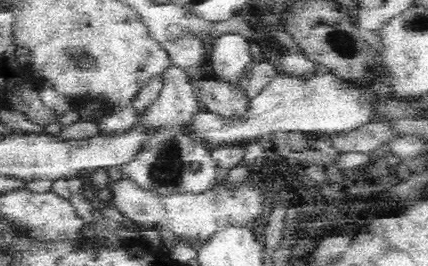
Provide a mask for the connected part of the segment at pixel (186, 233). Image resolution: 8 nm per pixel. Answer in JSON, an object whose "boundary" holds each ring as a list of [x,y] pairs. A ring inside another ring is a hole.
{"boundary":[[[223,176],[218,179],[218,185],[213,190],[205,191],[204,194],[172,194],[169,196],[158,196],[154,192],[148,192],[128,177],[110,181],[112,198],[109,202],[119,209],[122,215],[136,221],[144,228],[154,228],[172,231],[175,235],[185,237],[197,250],[206,243],[208,237],[214,231],[220,231],[226,227],[254,227],[256,217],[262,213],[262,191],[254,185],[247,183],[242,187],[228,187],[223,183]]]}

